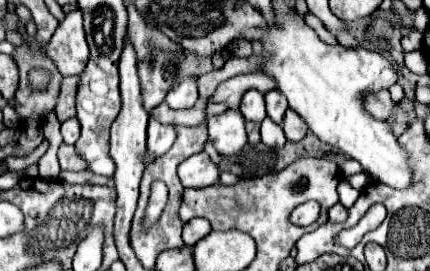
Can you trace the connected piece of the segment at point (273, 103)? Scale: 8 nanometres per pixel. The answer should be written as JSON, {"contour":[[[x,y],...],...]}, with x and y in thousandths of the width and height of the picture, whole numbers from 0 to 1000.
{"contour":[[[626,332],[616,347],[616,384],[621,384],[621,428],[630,443],[640,443],[644,458],[653,458],[658,428],[663,428],[663,406],[672,399],[667,362],[649,332]]]}

